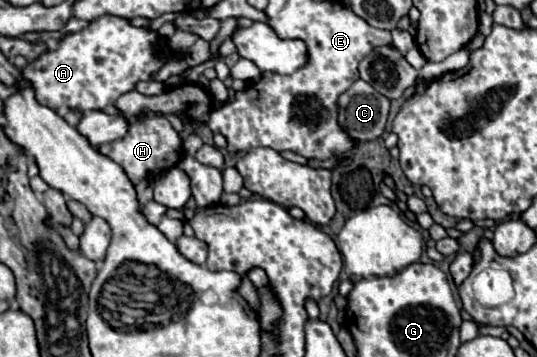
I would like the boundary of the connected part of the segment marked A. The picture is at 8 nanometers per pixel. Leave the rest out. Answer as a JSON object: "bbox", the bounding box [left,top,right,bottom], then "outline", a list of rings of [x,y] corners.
{"bbox":[22,16,166,112],"outline":[[[100,16],[92,20],[88,28],[76,34],[66,34],[60,40],[58,52],[42,54],[22,70],[22,76],[32,82],[38,102],[54,110],[58,106],[68,106],[80,112],[102,110],[120,94],[134,90],[136,82],[152,78],[162,66],[162,54],[156,54],[156,48],[160,52],[166,48],[166,40],[156,32],[134,28],[124,18]]]}

